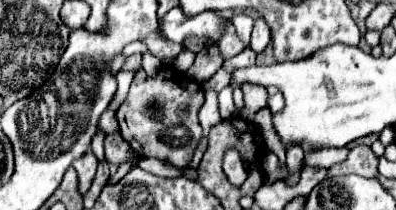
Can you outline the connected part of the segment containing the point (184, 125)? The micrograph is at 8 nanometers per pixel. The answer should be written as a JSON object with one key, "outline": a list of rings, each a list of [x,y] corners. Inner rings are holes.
{"outline":[[[162,67],[158,77],[148,77],[142,69],[134,75],[126,101],[116,111],[122,137],[140,157],[156,157],[184,169],[190,165],[202,139],[198,111],[204,105],[202,87],[174,67]]]}

